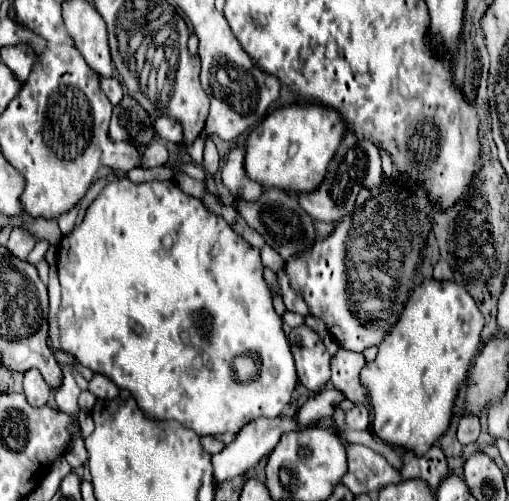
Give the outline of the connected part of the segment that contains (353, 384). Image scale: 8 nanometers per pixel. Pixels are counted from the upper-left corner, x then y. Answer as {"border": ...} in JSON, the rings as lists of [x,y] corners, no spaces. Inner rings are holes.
{"border":[[[340,348],[332,356],[332,384],[336,390],[344,392],[352,402],[362,402],[370,410],[366,390],[358,380],[358,374],[364,364],[366,364],[366,360],[362,354]]]}

